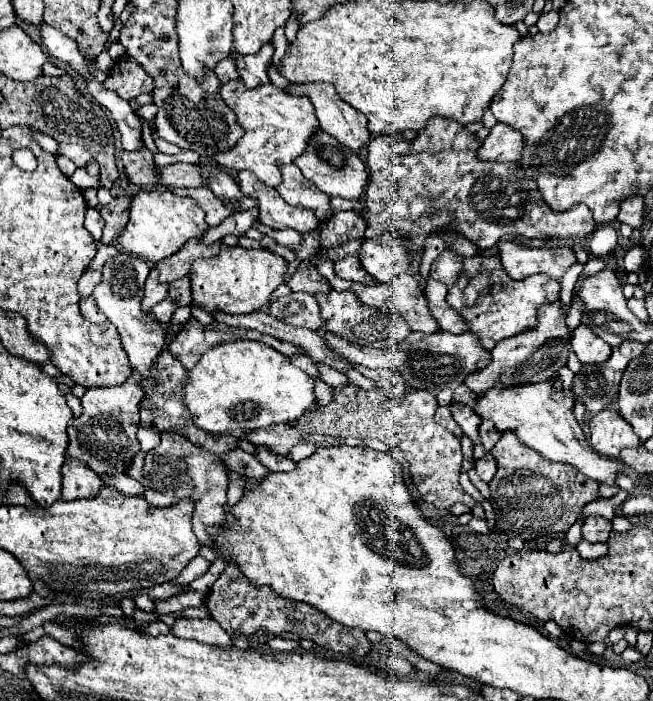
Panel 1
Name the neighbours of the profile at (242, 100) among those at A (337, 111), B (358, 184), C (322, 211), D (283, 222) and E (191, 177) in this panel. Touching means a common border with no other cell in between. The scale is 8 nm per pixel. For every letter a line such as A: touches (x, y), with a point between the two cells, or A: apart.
A: touches (311, 103)
B: touches (306, 146)
C: touches (280, 172)
D: touches (257, 178)
E: apart

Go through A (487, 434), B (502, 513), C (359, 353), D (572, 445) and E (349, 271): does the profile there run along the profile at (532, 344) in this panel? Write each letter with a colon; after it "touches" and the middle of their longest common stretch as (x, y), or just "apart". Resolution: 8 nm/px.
A: apart
B: apart
C: touches (478, 369)
D: touches (525, 383)
E: apart

